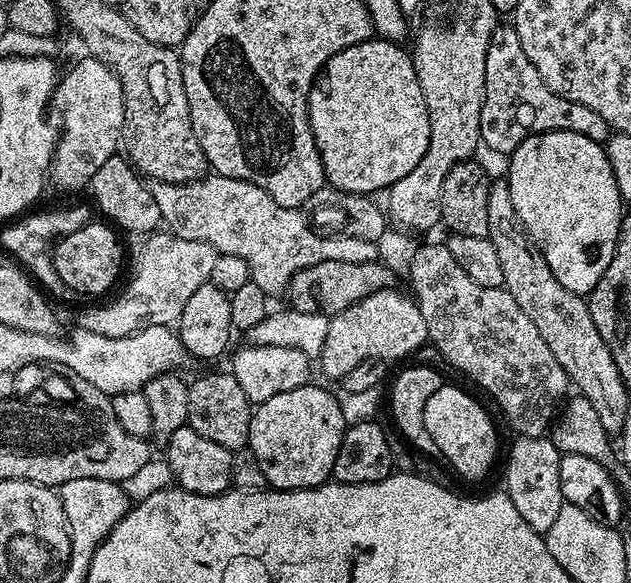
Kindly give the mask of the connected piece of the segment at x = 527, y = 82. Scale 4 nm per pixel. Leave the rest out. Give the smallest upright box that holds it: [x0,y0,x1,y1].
[481,24,611,155]

